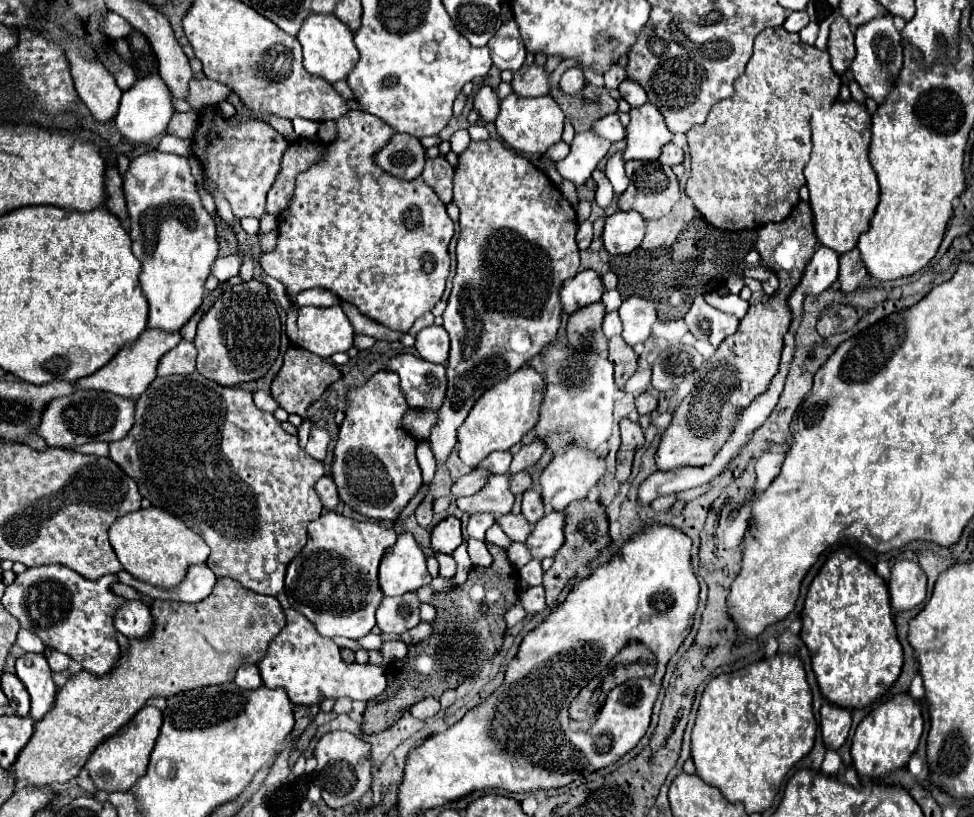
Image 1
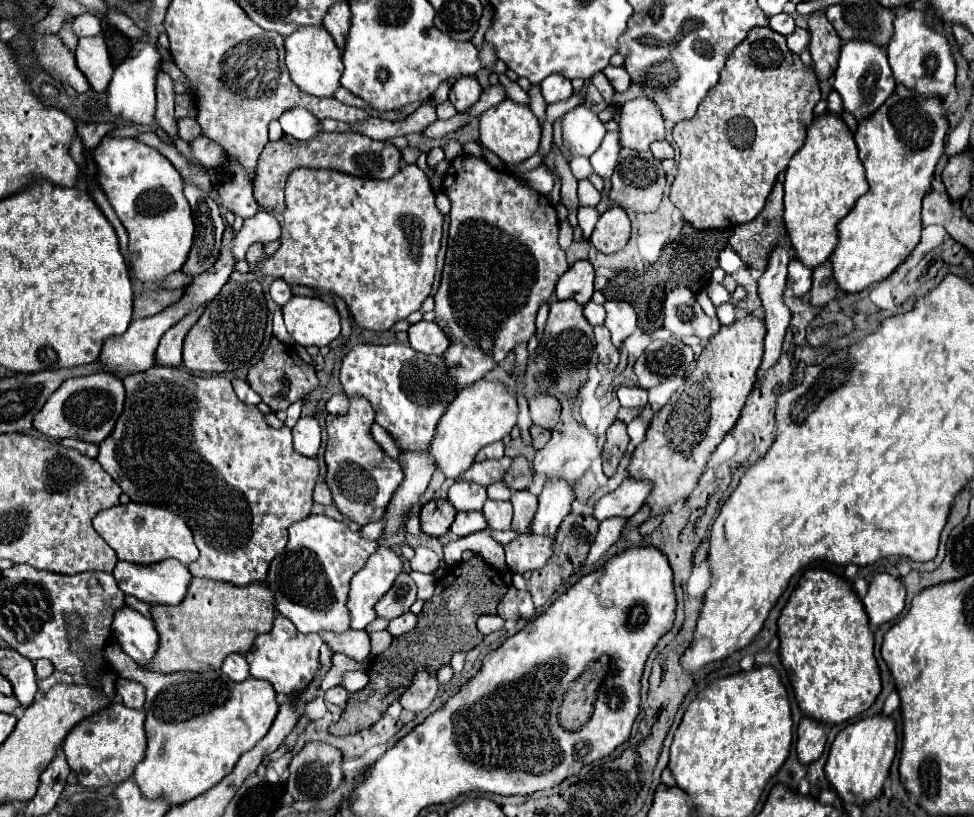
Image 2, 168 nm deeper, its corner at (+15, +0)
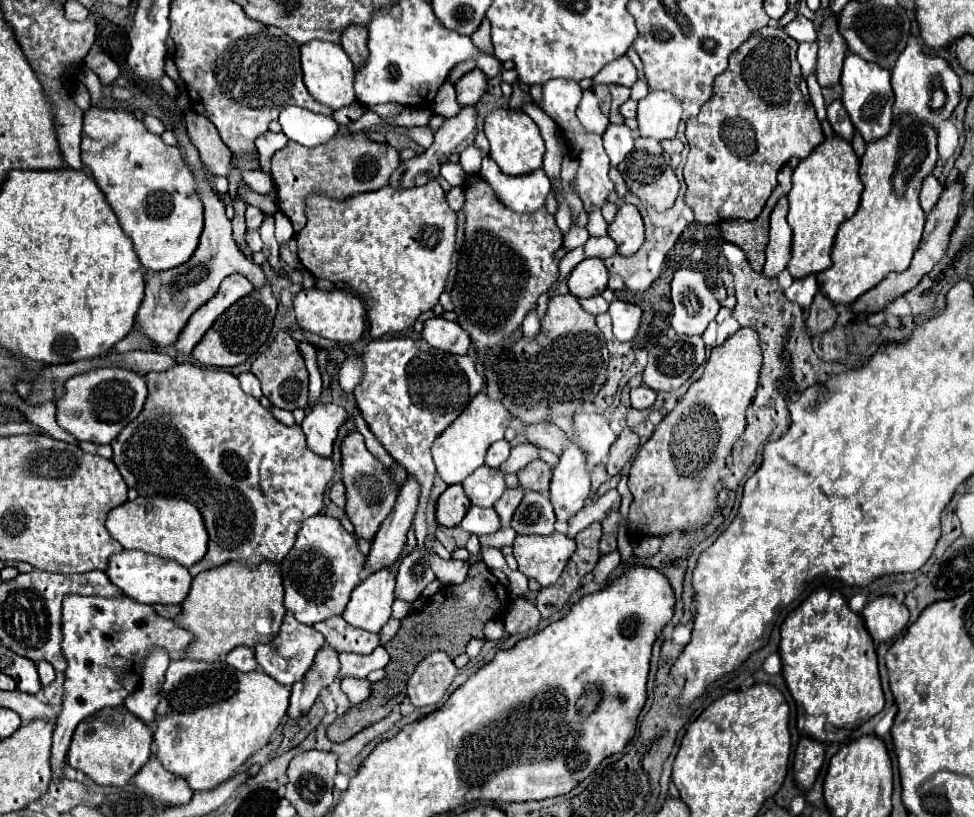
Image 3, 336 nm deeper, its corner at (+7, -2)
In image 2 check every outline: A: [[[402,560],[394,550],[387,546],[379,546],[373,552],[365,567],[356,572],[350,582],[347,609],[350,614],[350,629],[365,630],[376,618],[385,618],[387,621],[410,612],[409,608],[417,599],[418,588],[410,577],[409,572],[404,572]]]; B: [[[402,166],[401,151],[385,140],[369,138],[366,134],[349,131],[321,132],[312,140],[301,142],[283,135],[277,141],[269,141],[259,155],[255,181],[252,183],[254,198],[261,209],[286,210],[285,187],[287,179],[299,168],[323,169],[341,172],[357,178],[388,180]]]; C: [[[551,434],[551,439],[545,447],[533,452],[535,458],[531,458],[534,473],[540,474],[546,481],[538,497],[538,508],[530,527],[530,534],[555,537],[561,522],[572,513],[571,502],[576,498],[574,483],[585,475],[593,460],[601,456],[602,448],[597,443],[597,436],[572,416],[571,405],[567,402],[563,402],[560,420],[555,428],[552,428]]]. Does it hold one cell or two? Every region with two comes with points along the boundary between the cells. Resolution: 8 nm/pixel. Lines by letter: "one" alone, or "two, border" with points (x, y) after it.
A: two, border (402, 570), (374, 605), (374, 612), (378, 617)
B: one
C: two, border (546, 479), (550, 476), (560, 476), (573, 483)

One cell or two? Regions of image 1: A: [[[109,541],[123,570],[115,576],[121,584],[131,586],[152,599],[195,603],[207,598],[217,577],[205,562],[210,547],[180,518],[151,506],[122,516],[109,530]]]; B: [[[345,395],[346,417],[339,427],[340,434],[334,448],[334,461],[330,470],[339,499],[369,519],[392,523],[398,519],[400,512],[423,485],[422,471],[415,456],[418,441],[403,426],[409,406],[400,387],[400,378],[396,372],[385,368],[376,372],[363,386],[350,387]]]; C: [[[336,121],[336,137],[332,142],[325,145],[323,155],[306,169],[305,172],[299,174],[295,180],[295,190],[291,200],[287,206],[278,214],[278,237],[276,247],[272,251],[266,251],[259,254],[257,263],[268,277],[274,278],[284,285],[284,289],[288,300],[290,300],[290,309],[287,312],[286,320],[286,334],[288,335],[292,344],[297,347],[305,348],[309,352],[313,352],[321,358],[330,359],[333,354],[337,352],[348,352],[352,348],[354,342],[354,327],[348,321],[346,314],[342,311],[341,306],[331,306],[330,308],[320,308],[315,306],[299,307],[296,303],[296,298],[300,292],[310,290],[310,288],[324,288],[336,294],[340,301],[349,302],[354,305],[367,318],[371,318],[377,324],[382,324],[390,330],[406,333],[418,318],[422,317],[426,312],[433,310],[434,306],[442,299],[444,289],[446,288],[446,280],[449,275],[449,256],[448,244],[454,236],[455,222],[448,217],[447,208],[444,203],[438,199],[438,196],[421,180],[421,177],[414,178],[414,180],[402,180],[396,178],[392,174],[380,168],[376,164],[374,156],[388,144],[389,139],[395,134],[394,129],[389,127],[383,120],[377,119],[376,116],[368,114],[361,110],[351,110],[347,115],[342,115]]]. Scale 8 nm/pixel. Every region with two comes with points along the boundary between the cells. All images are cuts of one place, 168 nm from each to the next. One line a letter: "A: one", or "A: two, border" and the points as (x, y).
A: two, border (204, 563), (193, 564), (186, 571), (182, 582), (173, 590), (139, 582), (123, 570)
B: one
C: two, border (299, 307), (296, 319), (296, 343)

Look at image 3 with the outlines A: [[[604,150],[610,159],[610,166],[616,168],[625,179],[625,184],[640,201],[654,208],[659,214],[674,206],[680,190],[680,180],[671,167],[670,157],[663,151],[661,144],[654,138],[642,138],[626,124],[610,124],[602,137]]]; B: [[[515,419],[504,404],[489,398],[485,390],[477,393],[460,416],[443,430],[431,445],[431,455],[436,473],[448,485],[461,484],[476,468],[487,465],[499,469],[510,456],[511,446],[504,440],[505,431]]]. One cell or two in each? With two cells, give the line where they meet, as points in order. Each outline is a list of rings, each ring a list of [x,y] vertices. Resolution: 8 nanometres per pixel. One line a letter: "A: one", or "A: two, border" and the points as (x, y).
A: two, border (636, 135), (633, 139), (632, 149), (615, 166)
B: two, border (503, 439), (498, 439), (486, 450), (484, 464)

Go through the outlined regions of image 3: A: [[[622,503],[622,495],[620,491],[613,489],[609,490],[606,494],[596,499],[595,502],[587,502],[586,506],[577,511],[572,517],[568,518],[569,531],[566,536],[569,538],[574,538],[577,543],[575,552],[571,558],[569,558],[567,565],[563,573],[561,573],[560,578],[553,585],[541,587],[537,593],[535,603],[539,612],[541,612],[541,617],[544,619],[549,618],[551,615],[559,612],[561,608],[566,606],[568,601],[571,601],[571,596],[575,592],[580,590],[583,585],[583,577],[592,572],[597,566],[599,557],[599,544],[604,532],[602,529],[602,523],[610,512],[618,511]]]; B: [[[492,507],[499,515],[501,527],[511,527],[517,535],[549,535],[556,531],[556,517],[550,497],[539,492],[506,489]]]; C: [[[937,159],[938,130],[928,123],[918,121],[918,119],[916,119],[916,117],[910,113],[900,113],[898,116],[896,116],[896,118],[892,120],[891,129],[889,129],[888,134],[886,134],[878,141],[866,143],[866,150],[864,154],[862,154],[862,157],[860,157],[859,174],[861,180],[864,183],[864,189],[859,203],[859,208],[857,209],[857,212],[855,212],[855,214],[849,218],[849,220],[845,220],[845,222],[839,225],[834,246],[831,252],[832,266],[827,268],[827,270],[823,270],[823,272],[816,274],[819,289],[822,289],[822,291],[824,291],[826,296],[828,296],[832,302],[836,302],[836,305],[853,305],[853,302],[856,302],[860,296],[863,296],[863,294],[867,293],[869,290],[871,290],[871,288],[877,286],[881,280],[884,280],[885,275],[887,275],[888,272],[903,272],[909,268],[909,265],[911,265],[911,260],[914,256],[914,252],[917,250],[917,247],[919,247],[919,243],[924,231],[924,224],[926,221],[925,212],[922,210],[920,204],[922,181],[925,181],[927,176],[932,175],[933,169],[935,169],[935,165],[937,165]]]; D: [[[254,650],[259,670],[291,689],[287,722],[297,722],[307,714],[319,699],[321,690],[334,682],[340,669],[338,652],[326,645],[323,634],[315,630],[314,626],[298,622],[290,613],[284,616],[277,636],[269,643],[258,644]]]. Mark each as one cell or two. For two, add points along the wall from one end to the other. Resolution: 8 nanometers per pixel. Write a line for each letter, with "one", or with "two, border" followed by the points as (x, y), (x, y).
A: two, border (602, 522), (594, 520), (582, 529), (575, 538)
B: two, border (524, 491), (510, 519), (510, 526)
C: one
D: two, border (326, 645), (316, 654), (314, 661), (300, 680), (290, 687)

